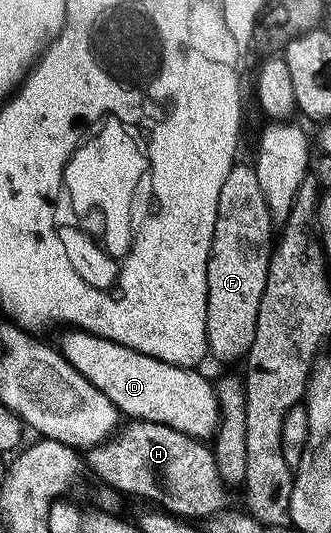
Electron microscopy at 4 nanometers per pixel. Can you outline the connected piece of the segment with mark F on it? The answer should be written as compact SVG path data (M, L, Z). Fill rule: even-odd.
M254 165L231 167L217 200L217 224L213 228L207 261L207 348L219 362L246 359L257 332L257 312L265 292L273 249L273 225L261 194Z

